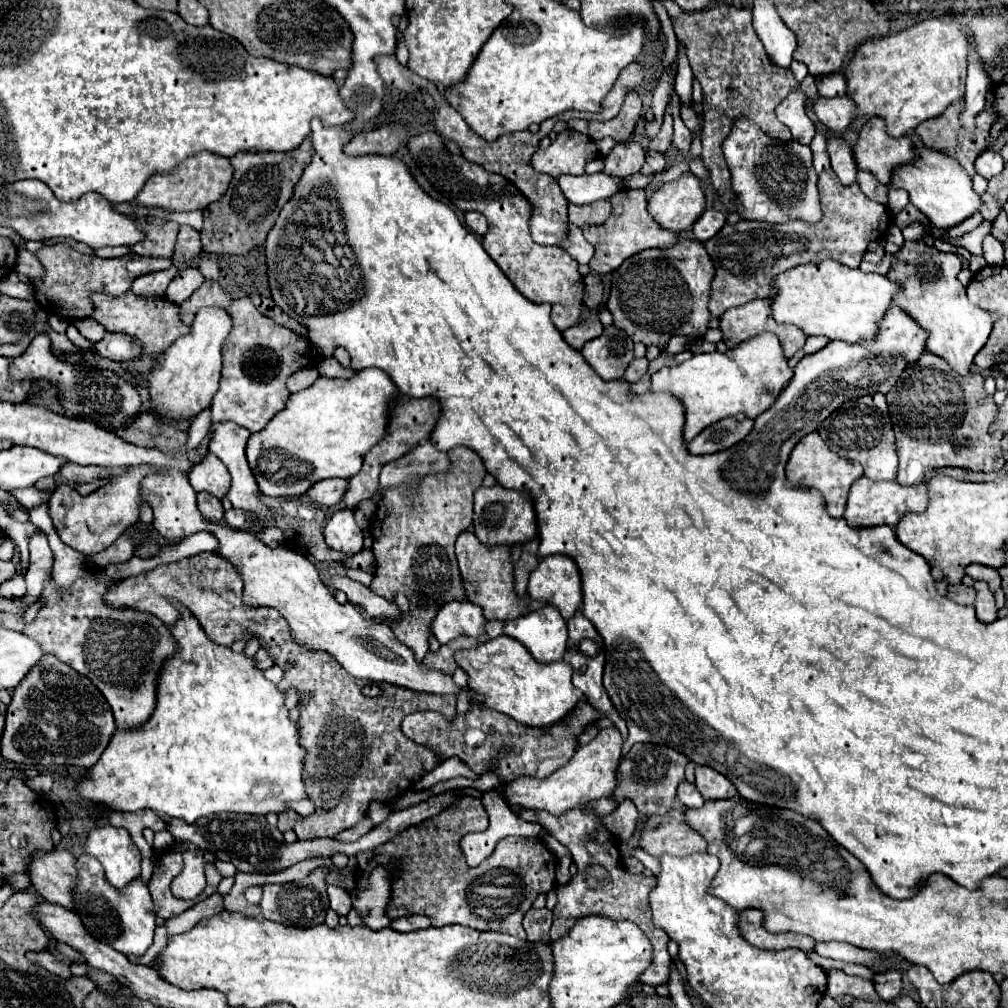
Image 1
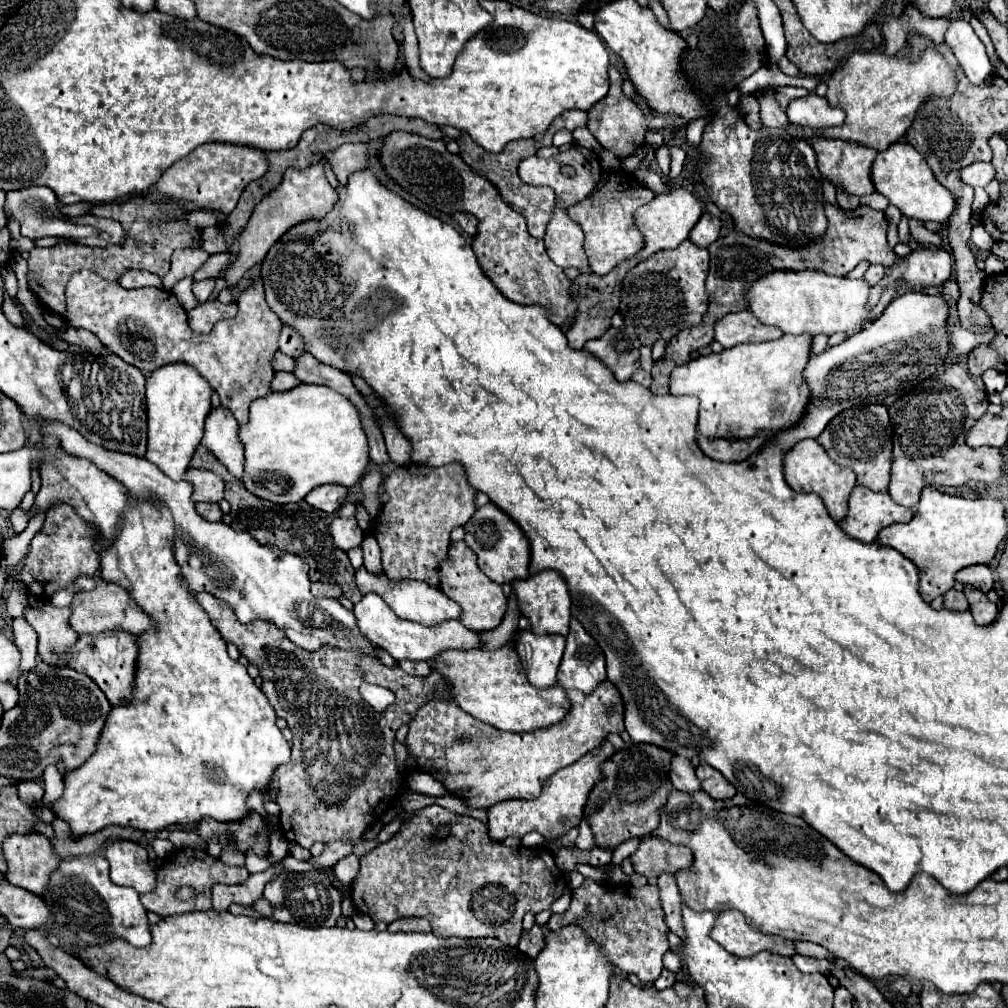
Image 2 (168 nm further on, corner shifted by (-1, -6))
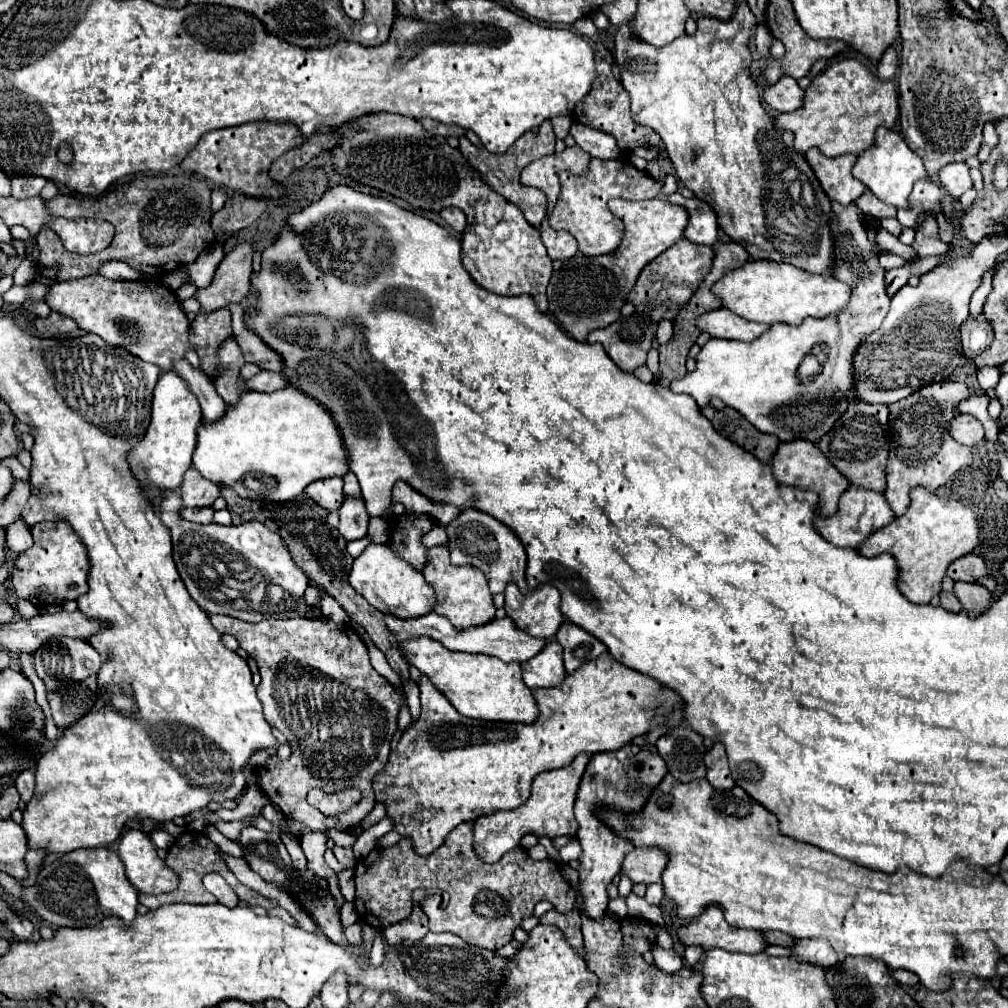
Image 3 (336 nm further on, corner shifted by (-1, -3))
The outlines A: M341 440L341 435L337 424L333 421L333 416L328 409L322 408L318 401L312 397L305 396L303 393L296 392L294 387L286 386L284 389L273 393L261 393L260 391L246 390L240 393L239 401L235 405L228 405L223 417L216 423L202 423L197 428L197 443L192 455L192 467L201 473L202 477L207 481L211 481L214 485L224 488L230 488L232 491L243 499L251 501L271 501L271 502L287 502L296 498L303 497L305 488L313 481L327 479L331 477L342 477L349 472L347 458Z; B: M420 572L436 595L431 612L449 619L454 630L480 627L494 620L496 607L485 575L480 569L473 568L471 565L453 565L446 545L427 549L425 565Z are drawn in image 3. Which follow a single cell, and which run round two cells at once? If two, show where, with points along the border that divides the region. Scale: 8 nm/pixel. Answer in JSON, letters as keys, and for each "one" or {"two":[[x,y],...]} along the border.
{"A":"one","B":"one"}

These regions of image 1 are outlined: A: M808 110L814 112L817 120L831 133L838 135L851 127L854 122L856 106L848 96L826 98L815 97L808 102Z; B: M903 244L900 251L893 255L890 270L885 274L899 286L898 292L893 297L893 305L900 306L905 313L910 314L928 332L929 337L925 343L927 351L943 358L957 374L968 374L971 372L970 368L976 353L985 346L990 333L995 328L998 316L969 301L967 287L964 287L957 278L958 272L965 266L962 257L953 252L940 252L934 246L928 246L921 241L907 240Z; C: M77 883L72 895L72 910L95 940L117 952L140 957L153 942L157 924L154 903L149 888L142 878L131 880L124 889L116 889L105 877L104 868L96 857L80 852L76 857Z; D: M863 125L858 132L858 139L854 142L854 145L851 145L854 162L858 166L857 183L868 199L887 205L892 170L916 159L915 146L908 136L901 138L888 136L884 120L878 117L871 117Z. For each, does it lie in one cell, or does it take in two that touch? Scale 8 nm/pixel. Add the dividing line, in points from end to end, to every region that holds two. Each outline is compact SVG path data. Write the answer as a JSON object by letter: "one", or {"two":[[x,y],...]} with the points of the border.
{"A":"one","B":"one","C":"one","D":{"two":[[858,171],[866,170],[878,181],[888,185]]}}

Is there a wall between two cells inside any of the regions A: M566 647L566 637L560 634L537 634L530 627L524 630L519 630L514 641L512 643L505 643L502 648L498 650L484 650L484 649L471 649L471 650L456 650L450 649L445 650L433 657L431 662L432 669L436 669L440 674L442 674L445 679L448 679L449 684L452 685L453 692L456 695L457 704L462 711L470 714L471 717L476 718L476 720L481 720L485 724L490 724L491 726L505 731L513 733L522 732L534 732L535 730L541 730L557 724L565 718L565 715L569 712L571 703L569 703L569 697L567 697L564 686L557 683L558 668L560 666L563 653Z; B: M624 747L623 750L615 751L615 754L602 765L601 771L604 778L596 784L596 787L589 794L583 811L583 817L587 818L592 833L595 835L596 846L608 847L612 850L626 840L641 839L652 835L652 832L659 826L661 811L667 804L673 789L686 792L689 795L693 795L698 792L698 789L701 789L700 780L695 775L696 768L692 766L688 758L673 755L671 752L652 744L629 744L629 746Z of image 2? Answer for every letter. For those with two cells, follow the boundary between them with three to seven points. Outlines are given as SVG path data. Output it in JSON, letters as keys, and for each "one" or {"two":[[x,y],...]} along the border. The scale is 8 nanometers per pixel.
{"A":{"two":[[512,643],[526,677],[534,685],[546,687],[556,683]]},"B":{"two":[[673,755],[669,766],[668,778],[674,788]]}}

